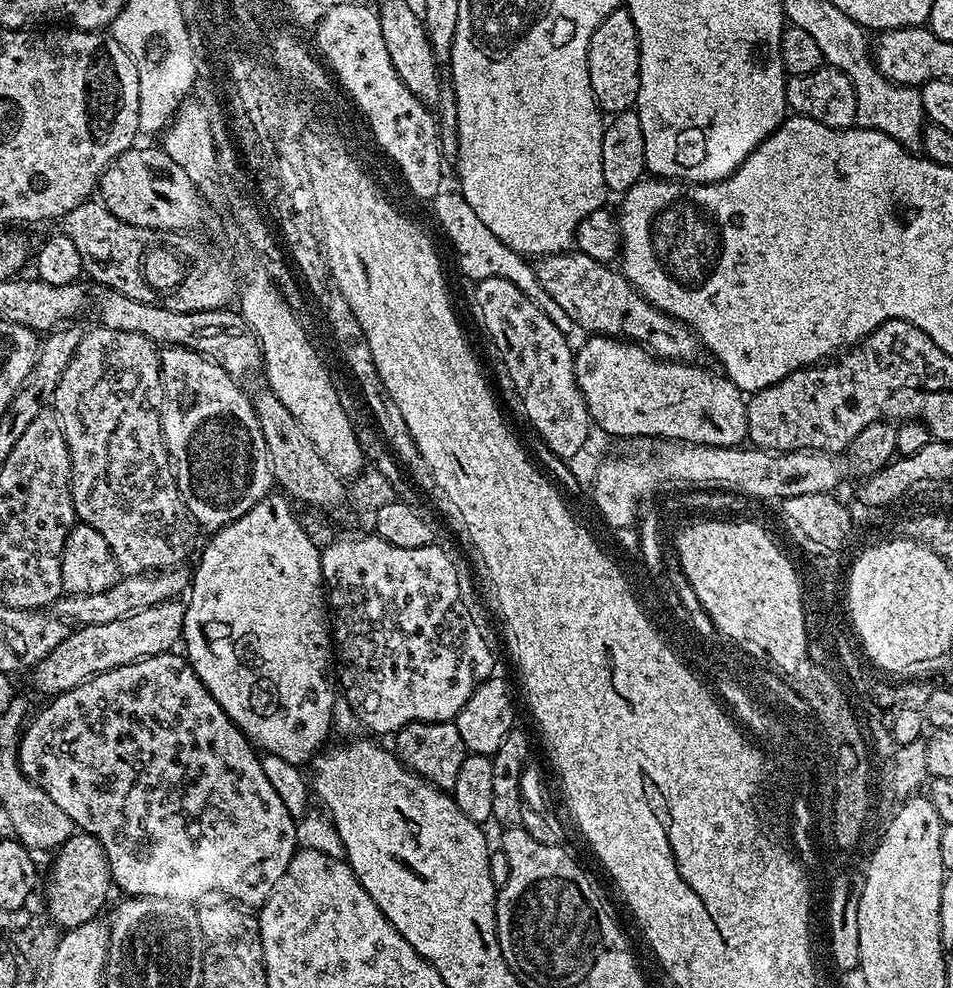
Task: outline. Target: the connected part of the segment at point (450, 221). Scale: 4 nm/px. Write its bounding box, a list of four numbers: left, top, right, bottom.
[430,190,575,335]

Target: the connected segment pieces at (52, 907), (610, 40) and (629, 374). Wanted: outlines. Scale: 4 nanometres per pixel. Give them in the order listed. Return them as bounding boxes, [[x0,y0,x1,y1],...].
[[48,830,114,930],[588,8,640,114],[575,334,748,448]]

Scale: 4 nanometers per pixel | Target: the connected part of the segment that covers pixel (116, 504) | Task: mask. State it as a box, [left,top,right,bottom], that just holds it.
[54,326,194,576]

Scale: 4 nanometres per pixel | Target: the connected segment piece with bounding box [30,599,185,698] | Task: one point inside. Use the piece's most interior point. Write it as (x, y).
(86, 652)

